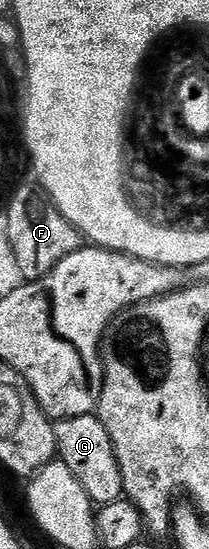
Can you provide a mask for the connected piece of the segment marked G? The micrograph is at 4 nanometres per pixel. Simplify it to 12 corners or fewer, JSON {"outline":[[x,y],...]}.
{"outline":[[99,415],[57,420],[59,463],[93,505],[124,496]]}

